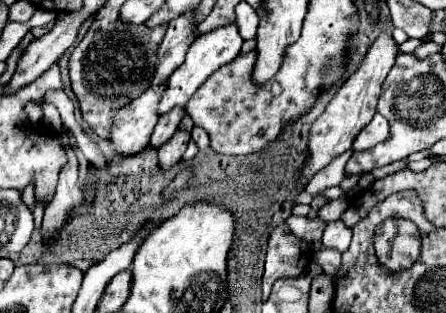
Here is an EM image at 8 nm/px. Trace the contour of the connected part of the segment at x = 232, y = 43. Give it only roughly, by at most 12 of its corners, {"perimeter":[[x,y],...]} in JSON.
{"perimeter":[[237,23],[199,35],[171,73],[159,113],[197,87],[239,55]]}

